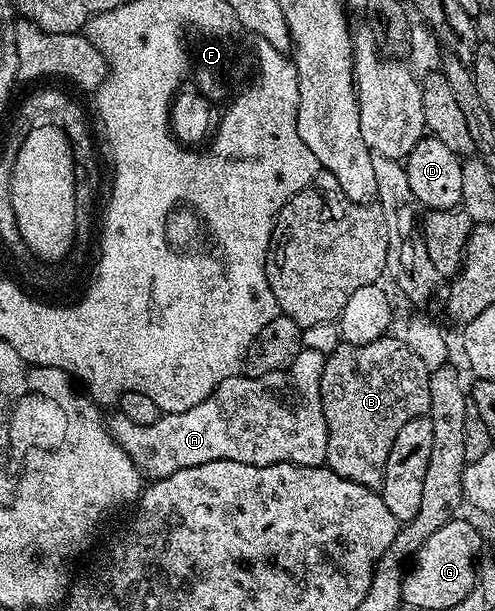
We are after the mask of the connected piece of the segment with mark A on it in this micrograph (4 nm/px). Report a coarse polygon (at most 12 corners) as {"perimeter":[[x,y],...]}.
{"perimeter":[[326,355],[222,380],[112,439],[141,475],[194,464],[323,466]]}

